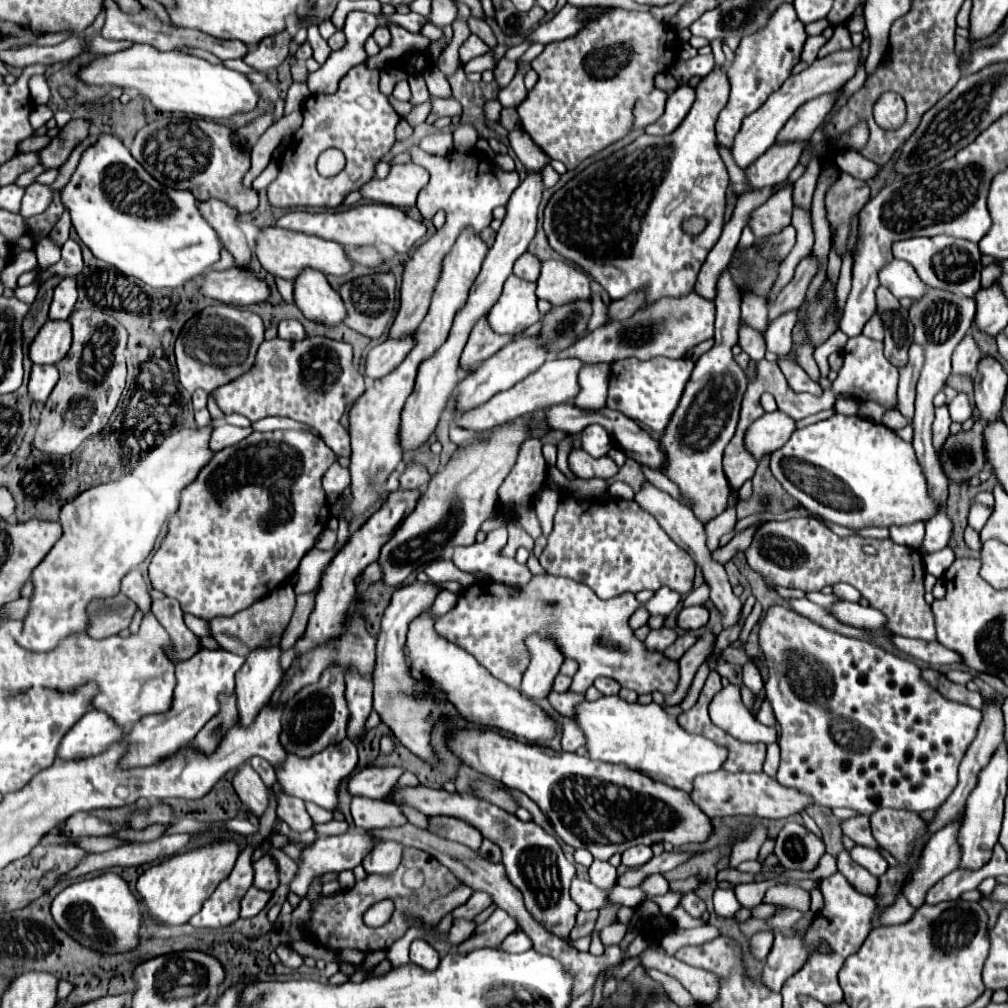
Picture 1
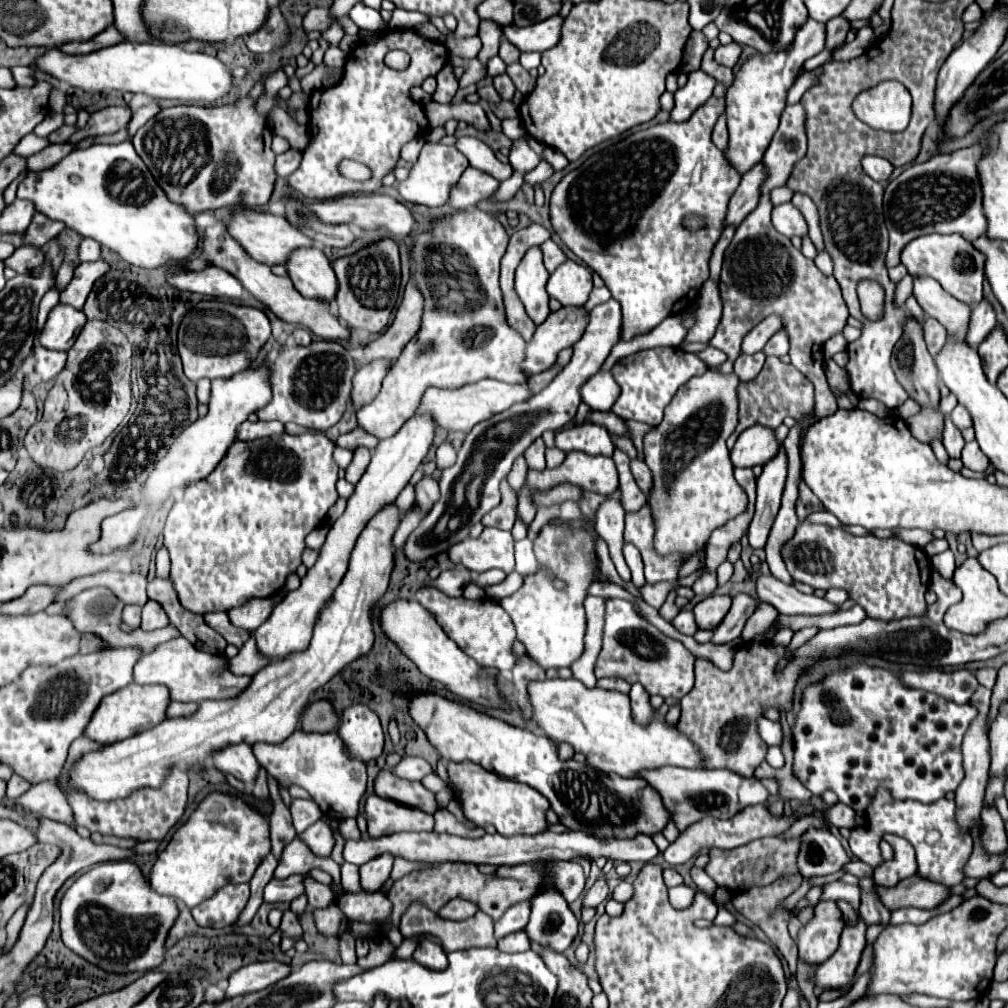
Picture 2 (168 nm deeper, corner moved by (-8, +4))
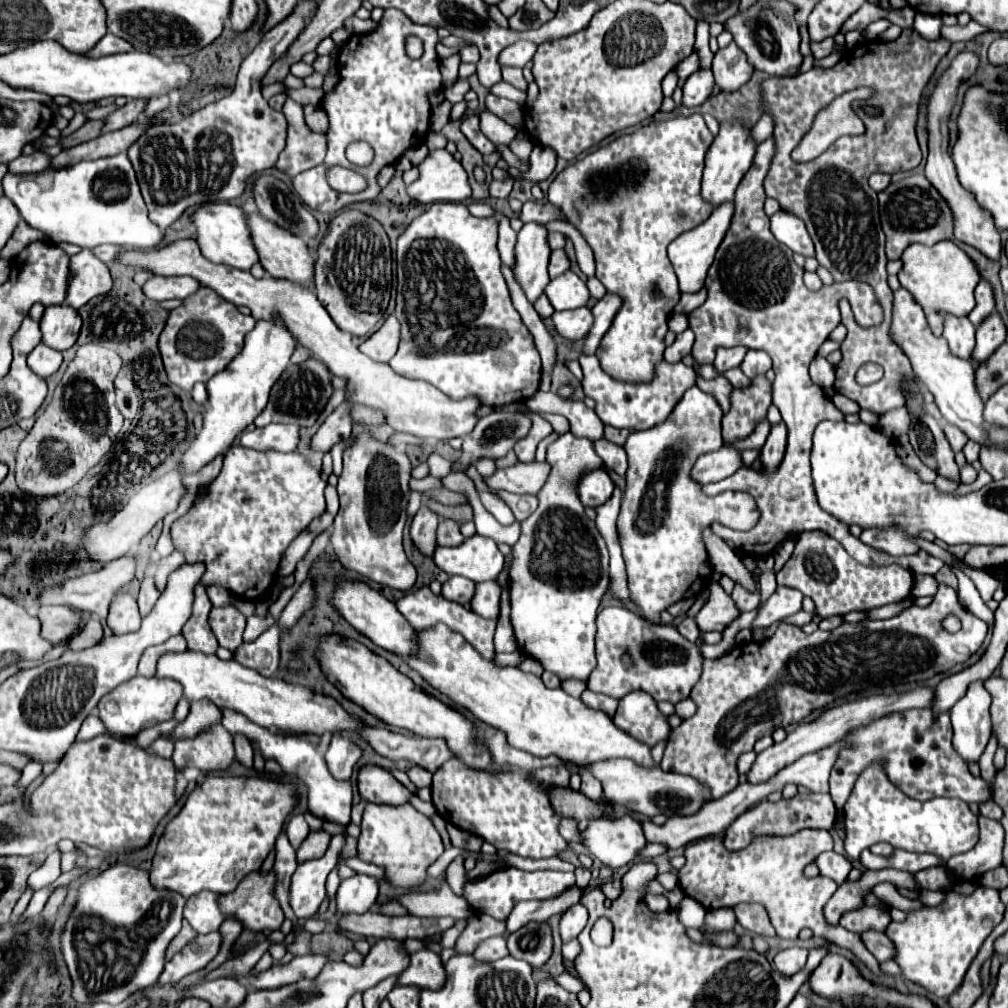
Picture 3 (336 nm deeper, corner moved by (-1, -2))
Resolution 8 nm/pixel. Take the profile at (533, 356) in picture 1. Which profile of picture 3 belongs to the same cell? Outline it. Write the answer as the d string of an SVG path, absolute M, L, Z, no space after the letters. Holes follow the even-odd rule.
M586 306L570 310L570 312L554 312L552 322L554 322L554 330L558 336L570 342L576 342L588 334L592 326L592 312Z

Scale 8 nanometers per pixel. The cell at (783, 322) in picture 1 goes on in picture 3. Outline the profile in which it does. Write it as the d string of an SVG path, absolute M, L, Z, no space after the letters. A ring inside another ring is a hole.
M750 350L744 358L744 362L740 364L742 372L748 376L748 378L754 378L758 374L764 374L772 368L772 362L770 362L770 356L762 350Z

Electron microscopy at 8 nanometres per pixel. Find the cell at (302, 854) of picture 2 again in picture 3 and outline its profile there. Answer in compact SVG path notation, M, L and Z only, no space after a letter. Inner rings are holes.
M320 830L320 832L310 832L308 838L300 844L300 848L296 848L296 862L302 864L302 862L308 862L308 860L314 860L314 858L320 858L326 848L328 848L328 842L330 842L330 834Z

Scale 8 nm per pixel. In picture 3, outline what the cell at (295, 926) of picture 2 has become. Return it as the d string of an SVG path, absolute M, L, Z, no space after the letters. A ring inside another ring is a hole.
M274 872L270 874L248 874L238 890L220 896L222 910L226 916L236 916L244 926L256 930L256 922L262 922L262 930L278 930L282 926L282 910L278 900L272 896Z

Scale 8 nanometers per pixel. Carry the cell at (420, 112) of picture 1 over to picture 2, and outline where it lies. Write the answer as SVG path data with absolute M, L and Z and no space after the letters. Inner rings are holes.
M445 64L445 68L437 74L437 90L433 94L435 102L449 104L457 92L457 76L453 74L453 64Z

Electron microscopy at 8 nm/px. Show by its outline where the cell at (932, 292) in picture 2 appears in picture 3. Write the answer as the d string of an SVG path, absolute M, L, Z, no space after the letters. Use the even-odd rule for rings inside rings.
M940 312L944 316L944 338L952 350L954 356L958 358L970 358L972 348L974 348L974 326L970 324L968 318L952 316L946 312Z

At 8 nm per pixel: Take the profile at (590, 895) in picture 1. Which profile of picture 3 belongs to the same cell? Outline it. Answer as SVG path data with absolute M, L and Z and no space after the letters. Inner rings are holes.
M500 868L480 880L464 884L464 898L478 914L488 914L496 920L506 920L510 910L522 900L548 900L554 898L576 884L574 872L554 872L554 870L536 870L524 872L518 868Z

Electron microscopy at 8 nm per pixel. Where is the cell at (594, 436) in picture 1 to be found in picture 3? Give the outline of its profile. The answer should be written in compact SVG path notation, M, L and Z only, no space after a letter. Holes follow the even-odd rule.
M566 432L558 436L546 452L546 460L552 466L550 482L538 492L538 508L522 522L520 540L512 546L514 564L510 570L510 604L512 604L512 628L518 642L518 648L538 660L544 670L558 674L562 680L578 678L588 680L590 672L596 666L594 656L594 634L596 634L596 612L602 596L608 590L608 550L604 538L600 536L596 524L586 516L582 502L574 490L576 478L590 468L600 468L602 460L594 454L594 442L588 438L572 436Z

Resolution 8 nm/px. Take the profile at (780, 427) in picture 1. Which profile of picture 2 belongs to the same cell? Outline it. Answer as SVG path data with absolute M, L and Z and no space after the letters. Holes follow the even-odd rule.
M753 426L737 438L731 450L731 464L733 468L753 468L755 464L765 464L769 458L773 458L777 450L779 442L775 440L773 430Z

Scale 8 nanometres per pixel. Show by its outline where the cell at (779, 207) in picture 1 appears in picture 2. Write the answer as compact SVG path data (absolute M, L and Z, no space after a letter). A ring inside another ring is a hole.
M785 202L773 208L773 226L777 232L781 232L787 238L807 236L807 222L791 202Z

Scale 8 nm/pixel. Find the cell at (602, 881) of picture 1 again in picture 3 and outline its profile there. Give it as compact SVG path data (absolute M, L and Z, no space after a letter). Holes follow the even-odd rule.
M576 902L574 906L570 906L560 920L560 934L562 934L562 942L568 942L570 938L576 938L582 928L586 926L588 920L588 910L586 906L582 906L582 902Z

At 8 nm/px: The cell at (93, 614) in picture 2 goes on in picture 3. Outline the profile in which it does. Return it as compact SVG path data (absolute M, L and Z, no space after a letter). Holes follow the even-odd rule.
M42 606L38 618L42 622L42 636L54 644L68 642L78 634L82 624L80 610L74 610L72 606Z

